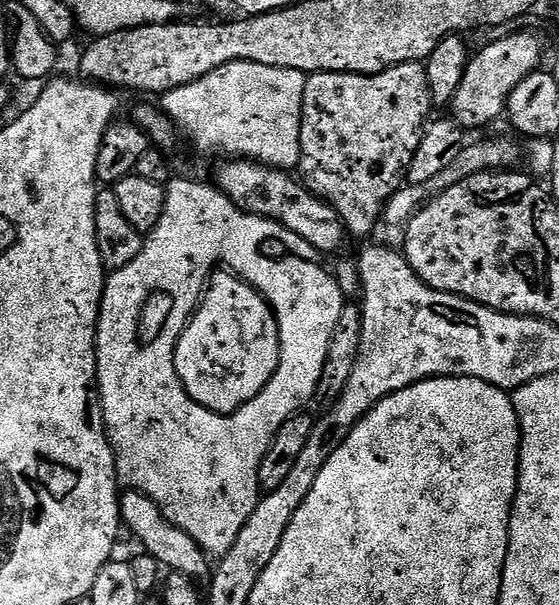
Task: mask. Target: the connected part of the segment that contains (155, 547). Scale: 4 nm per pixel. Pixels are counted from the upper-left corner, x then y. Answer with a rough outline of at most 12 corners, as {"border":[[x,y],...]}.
{"border":[[121,496],[120,514],[165,570],[198,583],[209,556],[152,499]]}

